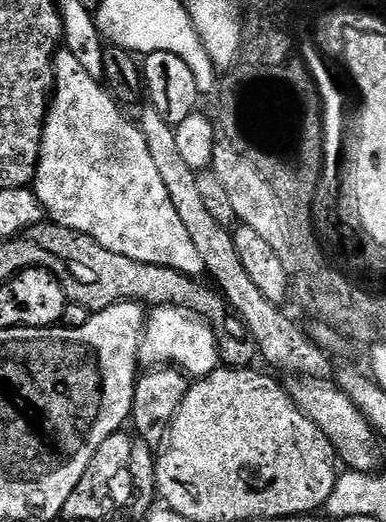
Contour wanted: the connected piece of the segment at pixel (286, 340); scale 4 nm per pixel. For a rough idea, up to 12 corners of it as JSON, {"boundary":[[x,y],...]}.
{"boundary":[[169,124],[137,126],[210,282],[256,352],[291,377],[319,377],[328,352],[245,273],[234,234],[205,209]]}

